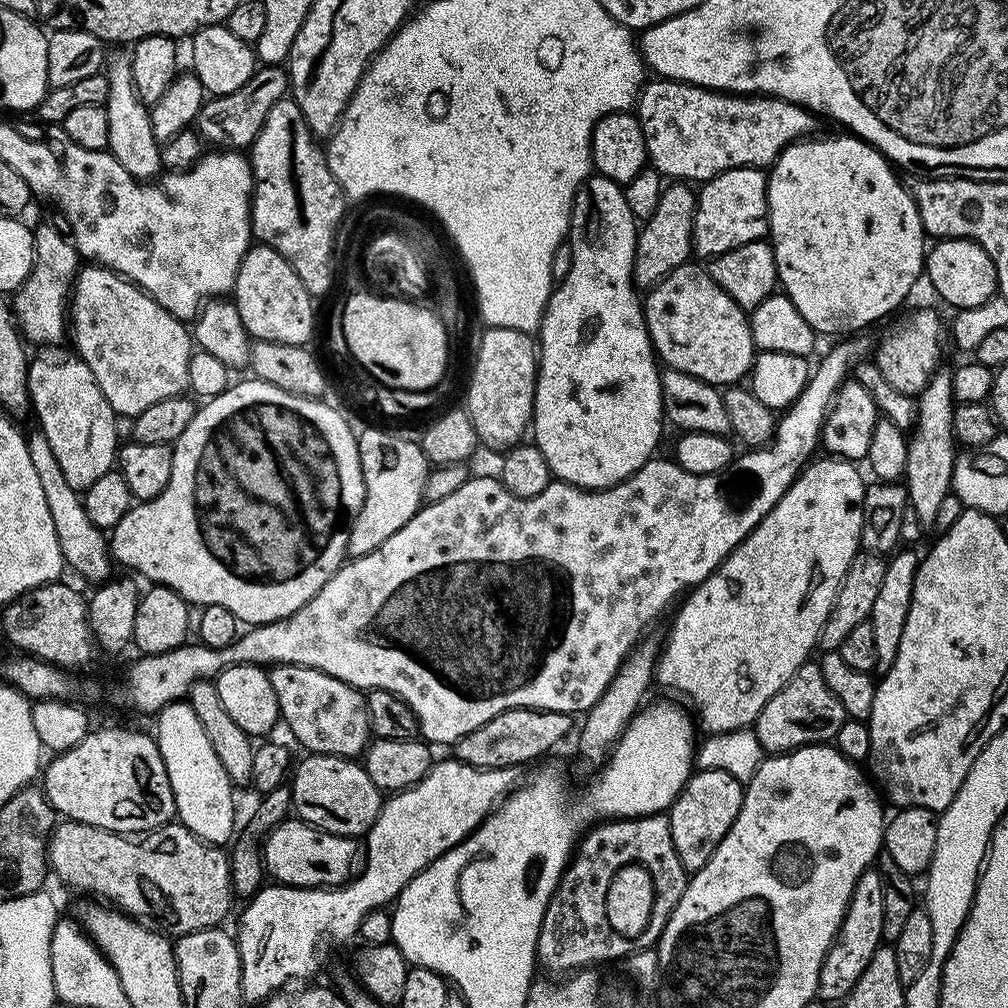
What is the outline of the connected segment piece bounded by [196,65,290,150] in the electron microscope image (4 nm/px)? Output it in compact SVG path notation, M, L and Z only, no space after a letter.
M261 65L246 85L233 94L207 99L197 116L196 129L205 143L216 148L244 150L256 140L267 114L275 102L283 99L289 89L287 71L279 65Z

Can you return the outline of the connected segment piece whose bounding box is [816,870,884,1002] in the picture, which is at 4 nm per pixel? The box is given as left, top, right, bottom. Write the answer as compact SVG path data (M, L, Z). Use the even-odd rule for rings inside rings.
M869 870L860 875L852 891L846 914L842 918L836 937L828 948L826 958L822 962L822 970L816 987L817 997L822 1001L845 1000L858 986L858 978L862 978L862 970L870 966L870 958L874 958L877 948L881 947L882 934L882 878L879 871Z

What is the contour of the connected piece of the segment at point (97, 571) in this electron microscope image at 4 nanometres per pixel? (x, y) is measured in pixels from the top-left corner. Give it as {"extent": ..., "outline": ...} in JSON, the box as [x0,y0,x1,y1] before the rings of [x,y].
{"extent":[26,430,114,581],"outline":[[[33,430],[32,433],[27,433],[26,439],[30,462],[34,462],[34,470],[46,493],[50,518],[54,518],[54,531],[58,534],[58,546],[62,550],[65,565],[69,569],[73,568],[84,580],[107,581],[113,575],[112,568],[114,569],[109,537],[98,526],[94,526],[94,522],[90,522],[90,514],[86,514],[81,493],[70,486],[70,482],[66,482],[66,474],[62,474],[62,466],[58,466],[58,458],[54,458],[54,450],[50,450],[50,442],[46,442],[46,434]]]}

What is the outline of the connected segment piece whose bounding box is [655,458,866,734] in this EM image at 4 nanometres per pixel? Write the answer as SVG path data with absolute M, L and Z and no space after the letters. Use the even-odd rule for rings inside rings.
M839 458L824 459L828 460L813 459L797 476L795 482L789 486L786 494L782 494L782 498L770 510L770 514L766 514L766 518L762 518L762 522L758 522L758 526L752 530L752 533L701 584L697 584L683 597L682 603L679 605L679 608L681 607L680 613L677 614L676 621L673 622L672 629L668 632L668 641L662 644L662 651L656 661L655 683L692 700L691 707L693 709L696 707L700 711L698 724L701 729L705 728L703 730L705 733L729 732L755 725L762 706L766 706L766 702L770 702L770 698L774 698L774 694L778 694L778 690L782 690L782 686L790 683L793 674L802 665L809 663L811 656L808 655L811 654L812 648L814 652L817 647L816 639L822 630L822 622L826 622L826 618L834 606L842 578L856 553L861 551L860 531L864 525L862 506L864 505L866 485L858 476L858 470L853 461Z

